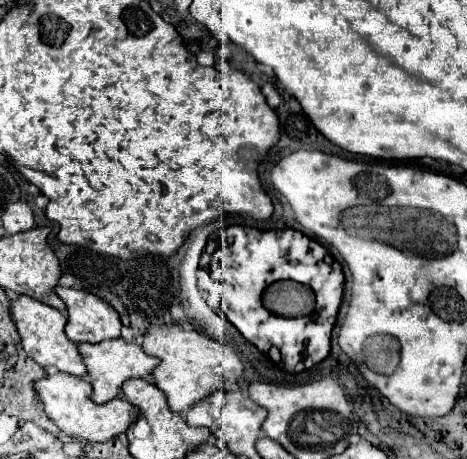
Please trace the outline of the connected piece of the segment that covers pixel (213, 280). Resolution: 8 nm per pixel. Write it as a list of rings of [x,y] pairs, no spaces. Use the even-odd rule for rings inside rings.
[[[232,225],[226,228],[226,240],[228,240],[226,256],[214,254],[210,258],[208,254],[204,254],[200,262],[198,286],[206,302],[220,316],[232,322],[238,328],[238,332],[248,342],[252,342],[260,352],[268,354],[270,346],[280,348],[282,368],[286,372],[302,372],[322,362],[330,354],[330,336],[344,294],[342,266],[330,258],[328,250],[322,244],[292,228],[256,230],[248,226]],[[206,264],[212,264],[210,272],[204,270]],[[312,290],[318,296],[318,314],[312,314],[316,306],[316,298]],[[296,316],[306,316],[306,318],[296,318]]]

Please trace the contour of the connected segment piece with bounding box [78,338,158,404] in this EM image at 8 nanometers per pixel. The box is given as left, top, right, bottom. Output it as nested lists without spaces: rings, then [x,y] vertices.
[[[122,338],[102,340],[100,344],[78,344],[78,350],[84,358],[88,378],[92,378],[92,400],[96,404],[104,404],[120,394],[120,384],[128,378],[148,378],[152,370],[158,366],[158,360],[148,356],[138,344],[126,342]]]

